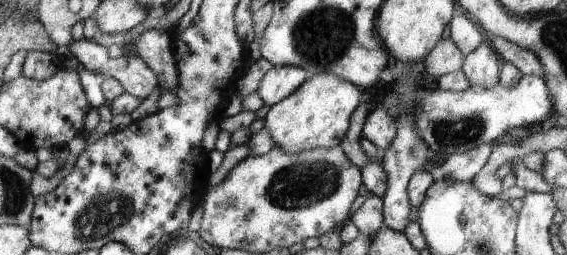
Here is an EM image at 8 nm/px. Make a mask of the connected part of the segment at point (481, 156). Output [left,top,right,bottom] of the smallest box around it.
[431,143,495,182]

